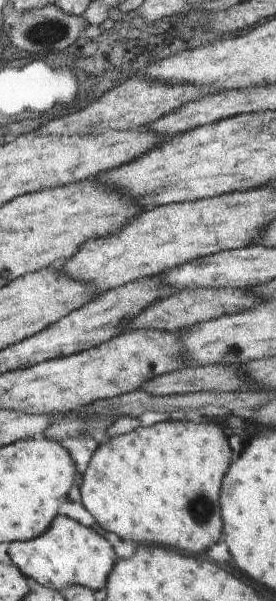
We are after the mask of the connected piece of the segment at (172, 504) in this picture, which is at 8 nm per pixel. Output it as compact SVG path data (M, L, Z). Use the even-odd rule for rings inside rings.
M173 418L148 427L139 426L125 434L111 434L108 441L101 443L97 447L97 451L93 453L93 457L91 457L91 461L89 461L85 473L82 475L79 491L83 507L87 509L104 531L114 533L115 536L121 539L129 540L133 543L145 543L145 545L165 545L165 547L173 547L173 549L179 549L179 551L187 551L191 555L207 551L213 543L217 543L222 538L221 533L223 533L224 527L220 504L221 483L233 461L232 449L229 446L228 437L225 436L226 434L223 433L223 430L222 425L211 421L203 421L196 424L192 422L192 419L180 421Z

